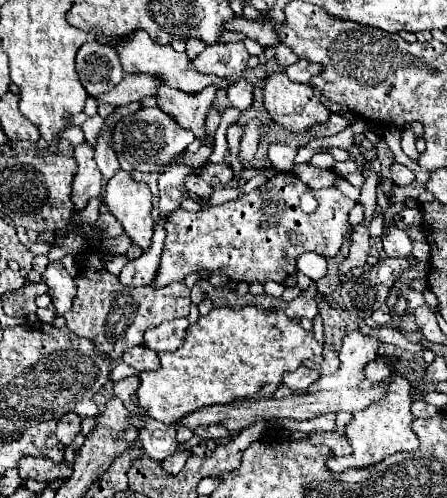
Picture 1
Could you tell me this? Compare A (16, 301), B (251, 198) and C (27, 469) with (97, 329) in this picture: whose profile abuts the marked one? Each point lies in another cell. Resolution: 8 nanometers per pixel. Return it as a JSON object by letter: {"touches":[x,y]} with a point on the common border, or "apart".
{"A":"apart","B":{"touches":[166,285]},"C":"apart"}

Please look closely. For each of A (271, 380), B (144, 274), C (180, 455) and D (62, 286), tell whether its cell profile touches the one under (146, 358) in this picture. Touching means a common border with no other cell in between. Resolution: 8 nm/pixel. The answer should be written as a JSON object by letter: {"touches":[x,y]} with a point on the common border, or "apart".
{"A":{"touches":[153,369]},"B":"apart","C":"apart","D":"apart"}

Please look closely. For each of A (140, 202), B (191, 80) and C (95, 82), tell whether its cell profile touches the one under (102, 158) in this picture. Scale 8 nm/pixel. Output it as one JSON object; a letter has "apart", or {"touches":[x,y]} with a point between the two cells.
{"A":{"touches":[112,176]},"B":"apart","C":"apart"}

